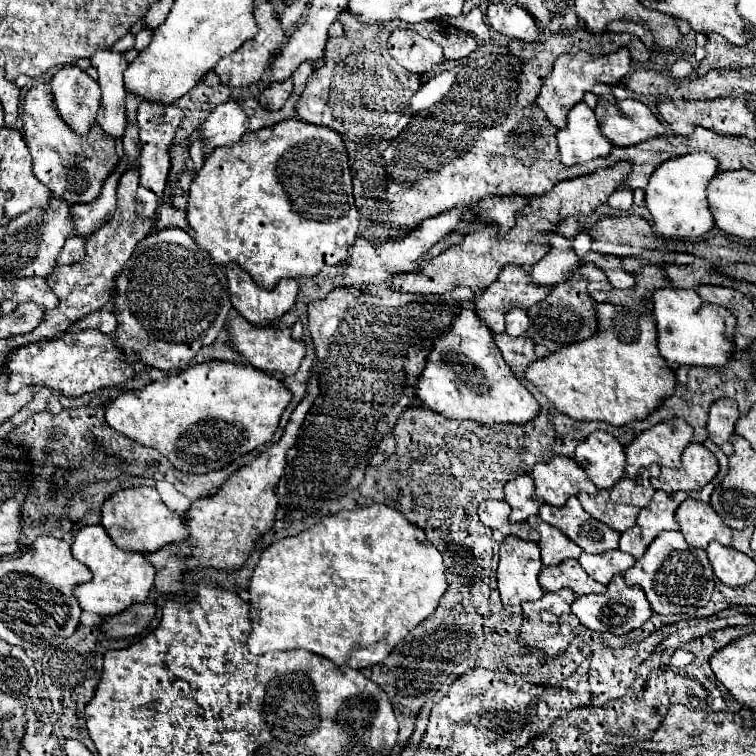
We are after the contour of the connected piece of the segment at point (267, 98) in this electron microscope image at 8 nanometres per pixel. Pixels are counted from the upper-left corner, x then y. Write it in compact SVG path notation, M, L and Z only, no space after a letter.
M286 80L284 84L274 84L260 94L260 102L266 102L268 110L280 110L288 96L292 94L292 88L294 88L292 80Z

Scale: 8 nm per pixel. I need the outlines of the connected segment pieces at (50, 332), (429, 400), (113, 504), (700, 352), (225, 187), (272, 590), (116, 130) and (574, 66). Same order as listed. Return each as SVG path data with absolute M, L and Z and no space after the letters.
M138 170L124 172L118 180L118 208L116 208L112 220L108 220L108 224L98 228L86 240L86 258L72 266L56 266L54 272L46 278L52 292L56 292L60 304L54 310L44 312L44 320L38 324L38 328L34 328L34 332L28 332L24 336L24 344L58 338L60 334L64 334L70 328L70 324L74 324L76 320L84 318L90 312L100 310L112 298L116 274L124 268L124 264L128 262L136 244L154 228L152 220L136 216L136 212L134 212L136 190L138 190Z
M462 308L456 314L454 324L448 332L442 332L440 336L434 338L434 348L428 356L426 370L422 372L422 376L418 380L418 398L422 400L424 406L428 406L430 410L434 410L446 418L474 420L480 424L494 424L494 422L526 424L526 422L534 420L534 416L540 412L540 404L534 400L534 396L528 392L528 388L522 386L522 382L516 378L512 368L502 358L490 328L478 320L476 312L466 310L466 308Z
M140 486L120 490L102 506L102 526L110 538L126 552L156 552L172 542L188 542L188 528L184 514L176 514L162 502L156 488Z
M660 288L654 292L654 318L658 326L658 350L660 354L678 366L706 366L726 368L734 356L734 334L736 318L730 310L706 304L694 290Z
M290 118L290 120L282 120L270 128L262 128L258 132L246 132L242 136L242 140L234 146L222 146L216 148L208 160L204 162L202 170L198 170L198 174L194 176L194 182L190 186L190 194L188 194L188 208L186 208L186 216L188 222L194 230L194 240L200 248L204 248L218 264L228 264L228 262L236 262L240 264L258 286L272 290L278 280L282 278L300 278L300 276L316 276L324 266L336 266L340 262L344 262L348 258L348 248L354 244L356 234L358 234L358 220L360 214L354 206L354 194L352 194L352 172L350 172L350 158L348 158L348 150L346 150L346 142L344 138L326 126L314 126L308 122L302 122L298 118Z
M372 504L368 508L358 508L358 510L340 510L338 514L324 516L310 530L306 530L294 538L282 538L262 552L260 562L254 568L254 574L250 580L250 590L248 590L250 592L250 606L252 606L250 608L252 632L248 638L248 650L252 654L260 656L266 652L286 652L286 650L302 648L302 650L310 650L318 656L332 660L336 666L350 666L356 670L370 668L374 664L382 664L382 660L386 660L386 656L392 652L392 648L396 648L396 644L400 644L402 634L408 634L412 628L416 628L422 620L426 620L436 610L438 600L442 598L446 588L448 588L448 582L444 576L442 554L436 550L434 544L430 544L426 540L426 534L422 528L410 524L404 516L400 516L400 512L396 512L384 504Z
M96 52L90 58L92 66L98 70L98 84L102 88L102 104L96 116L96 124L116 140L124 136L126 130L126 114L124 114L124 80L122 72L128 68L122 52Z
M620 48L614 54L602 56L602 58L592 58L588 52L578 52L578 54L564 54L554 62L554 70L548 76L548 80L542 84L542 90L536 98L536 106L546 114L546 120L554 128L566 128L566 114L572 106L582 102L584 94L592 90L594 84L604 82L604 84L620 84L626 76L630 74L630 52L626 48Z

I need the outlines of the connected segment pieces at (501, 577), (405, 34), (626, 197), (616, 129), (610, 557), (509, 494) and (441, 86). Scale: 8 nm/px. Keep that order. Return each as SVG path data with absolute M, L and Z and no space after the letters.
M506 536L502 546L500 546L500 562L496 570L498 578L498 590L502 596L502 604L508 612L522 614L522 602L526 600L538 600L544 596L542 586L538 584L538 574L542 570L542 560L540 560L540 548L536 542L526 542L516 536Z
M396 28L390 34L388 44L394 44L394 50L388 50L390 56L406 70L420 74L422 78L428 78L444 64L440 44L416 34L414 30Z
M622 188L622 190L616 190L610 198L608 198L608 204L612 208L618 208L618 210L628 210L632 206L632 190L628 188Z
M600 98L594 112L604 136L614 146L634 146L648 138L666 134L664 124L638 100L620 100L610 104Z
M620 550L604 552L604 554L586 554L582 552L580 564L596 582L608 584L614 574L624 574L628 568L632 568L636 562L634 556L624 554Z
M518 476L516 480L510 480L504 484L506 502L512 506L510 520L512 522L524 522L530 516L536 516L540 506L544 504L534 494L534 480L530 476Z
M454 68L454 70L444 70L444 72L440 72L436 78L428 80L426 84L422 84L420 90L418 90L418 92L412 96L412 100L410 100L410 114L418 114L418 112L430 108L432 104L440 102L440 100L446 96L446 92L450 90L450 84L452 84L454 78L456 78L456 70L458 70L458 68Z

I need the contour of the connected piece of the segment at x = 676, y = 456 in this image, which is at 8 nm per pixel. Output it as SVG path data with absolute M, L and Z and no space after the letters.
M680 418L652 426L626 448L628 478L636 478L638 472L642 468L648 468L650 464L680 468L680 456L690 442L692 426L688 426Z

